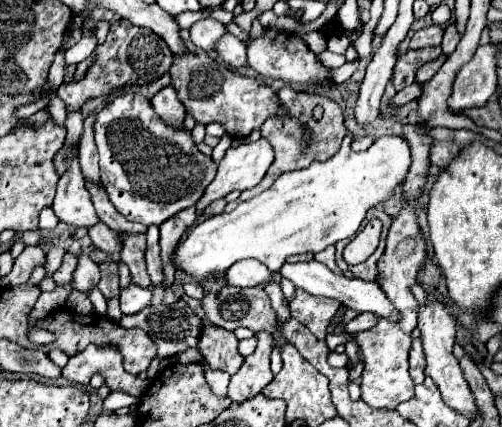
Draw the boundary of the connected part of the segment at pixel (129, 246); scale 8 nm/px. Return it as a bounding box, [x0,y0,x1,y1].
[122,235,150,287]

